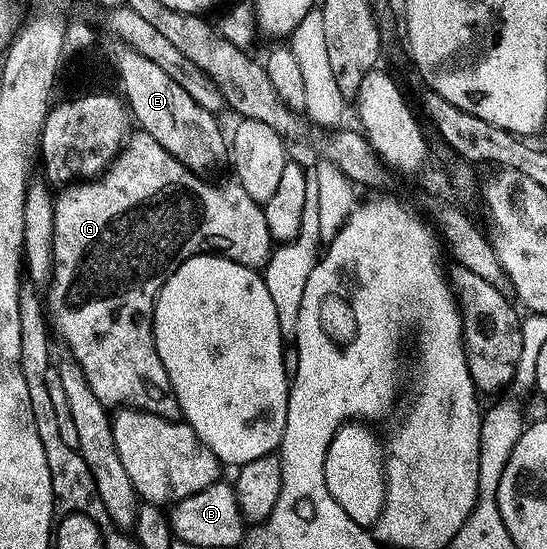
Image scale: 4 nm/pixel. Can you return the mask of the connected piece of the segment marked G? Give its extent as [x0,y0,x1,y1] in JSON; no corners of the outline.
[46,130,274,421]

